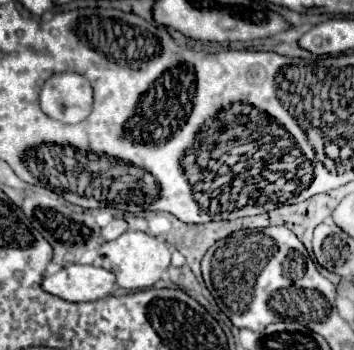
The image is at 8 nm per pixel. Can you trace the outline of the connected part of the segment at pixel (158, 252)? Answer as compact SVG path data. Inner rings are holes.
M128 230L122 236L118 236L116 240L102 244L100 254L94 260L94 266L102 266L102 268L114 272L116 284L120 288L144 290L144 288L152 288L162 278L166 268L170 266L170 248L162 238Z

